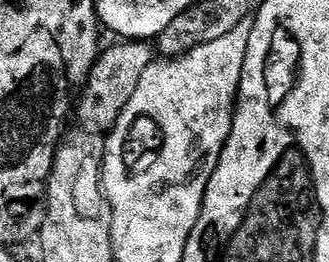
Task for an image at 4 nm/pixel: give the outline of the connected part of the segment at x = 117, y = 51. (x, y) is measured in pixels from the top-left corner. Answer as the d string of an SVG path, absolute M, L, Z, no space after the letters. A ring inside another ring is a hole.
M121 40L120 45L112 45L103 50L96 58L94 67L90 71L88 81L82 86L78 97L79 124L89 133L107 134L118 123L118 115L126 111L126 103L134 96L138 88L138 79L146 67L150 67L154 60L154 49L148 41Z

